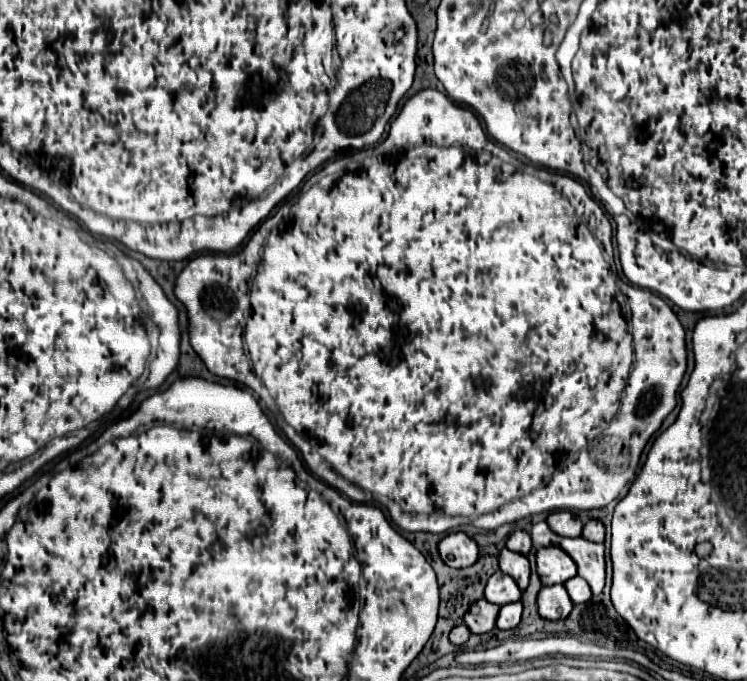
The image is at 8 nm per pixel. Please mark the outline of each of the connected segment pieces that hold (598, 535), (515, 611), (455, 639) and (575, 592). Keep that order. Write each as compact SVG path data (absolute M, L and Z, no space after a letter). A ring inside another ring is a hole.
M597 519L587 521L585 527L583 527L583 537L587 541L593 541L593 543L603 543L603 539L605 539L605 527L603 527L603 523L597 521Z
M519 601L515 605L503 605L499 609L495 627L497 629L515 629L519 625L519 619L521 619L521 603Z
M459 625L459 627L455 627L451 633L449 633L449 641L453 643L453 645L463 645L467 639L469 639L469 629L465 627L465 625Z
M581 577L569 579L565 583L565 589L567 589L567 593L569 593L569 597L571 597L573 603L587 603L591 599L591 595L593 595L591 589L589 589L589 585Z

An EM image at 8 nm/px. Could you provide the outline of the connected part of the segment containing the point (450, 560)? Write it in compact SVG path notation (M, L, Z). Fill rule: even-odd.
M449 533L439 543L439 555L453 569L471 567L477 561L477 543L465 533Z

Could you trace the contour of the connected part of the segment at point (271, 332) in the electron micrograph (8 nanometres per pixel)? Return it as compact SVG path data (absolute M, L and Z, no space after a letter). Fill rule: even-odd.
M423 89L419 93L415 93L401 109L401 113L397 115L397 119L391 123L389 135L387 139L379 145L379 147L369 147L363 151L355 151L347 157L341 157L337 161L327 163L321 171L317 171L303 187L301 191L285 201L277 213L273 213L271 217L267 217L259 227L257 233L247 241L247 245L237 251L237 253L207 253L207 255L199 255L195 259L191 259L185 269L177 275L175 279L175 297L185 305L187 309L187 319L189 319L189 343L195 349L195 353L203 359L203 363L207 365L207 369L219 377L227 377L233 379L249 389L253 389L263 401L269 401L269 409L275 413L277 417L277 425L279 429L289 437L289 441L301 451L305 463L319 473L319 465L323 461L327 461L331 467L325 469L333 469L337 475L341 475L345 481L351 481L355 485L355 489L361 491L361 495L369 495L369 493L379 493L381 497L373 497L375 501L385 499L385 505L391 513L391 519L405 531L429 531L429 533L445 533L458 528L465 523L471 523L480 530L493 531L505 523L515 523L523 517L545 513L545 511L557 511L557 509L601 509L605 505L609 505L613 499L619 497L619 493L623 491L623 487L635 479L635 471L639 465L639 457L643 453L643 447L647 445L647 441L651 439L651 435L661 427L663 419L675 409L677 403L677 389L683 381L685 369L687 369L687 347L685 347L685 329L681 327L677 315L671 311L671 307L655 293L641 289L641 287L633 287L627 285L627 291L621 291L625 297L619 297L619 289L617 289L617 269L614 261L614 251L612 247L612 226L605 215L605 211L599 207L599 203L586 191L585 187L569 177L569 175L561 175L561 173L551 173L547 169L537 169L535 165L529 163L521 163L519 159L515 159L511 153L507 153L503 147L499 147L497 143L493 143L479 119L473 115L473 111L463 109L459 105L455 105L445 93L437 91L437 89ZM619 445L621 449L613 451L611 447ZM595 455L607 455L607 459L597 459Z

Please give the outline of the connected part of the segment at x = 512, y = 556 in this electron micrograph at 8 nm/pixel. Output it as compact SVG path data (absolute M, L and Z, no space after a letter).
M503 549L499 555L499 569L505 575L511 575L515 579L515 583L519 585L521 591L527 589L529 585L529 561L525 555L521 553L511 553L509 549Z

